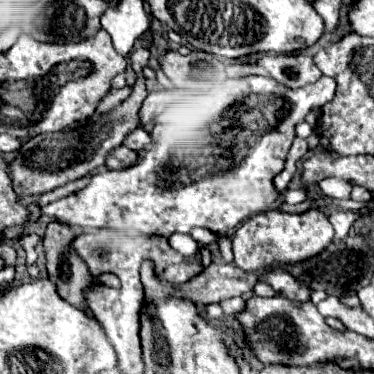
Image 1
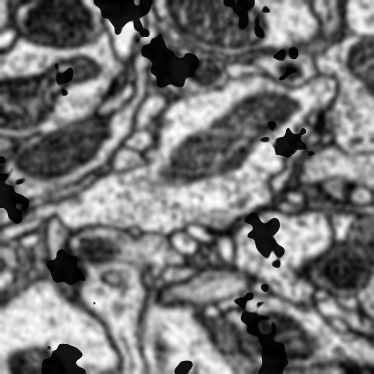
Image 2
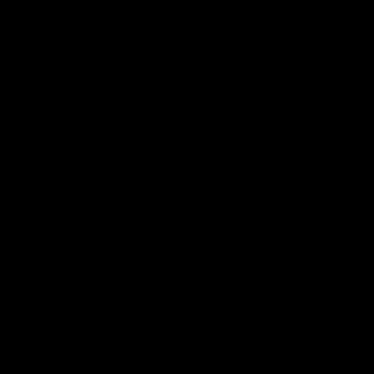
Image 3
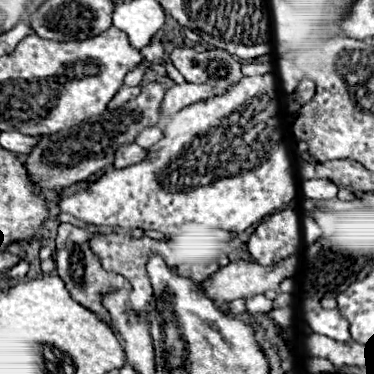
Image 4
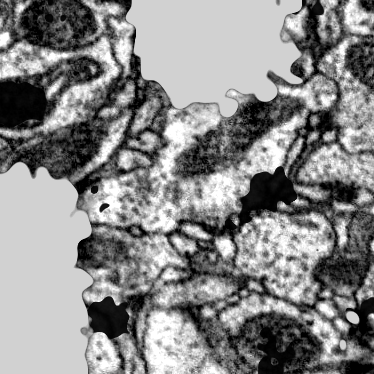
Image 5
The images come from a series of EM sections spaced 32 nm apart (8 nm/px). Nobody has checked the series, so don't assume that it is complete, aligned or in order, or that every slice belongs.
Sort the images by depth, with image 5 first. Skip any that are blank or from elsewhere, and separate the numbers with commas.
5, 2, 1, 4

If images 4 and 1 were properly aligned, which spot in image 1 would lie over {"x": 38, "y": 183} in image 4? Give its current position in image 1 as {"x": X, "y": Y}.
{"x": 26, "y": 184}

